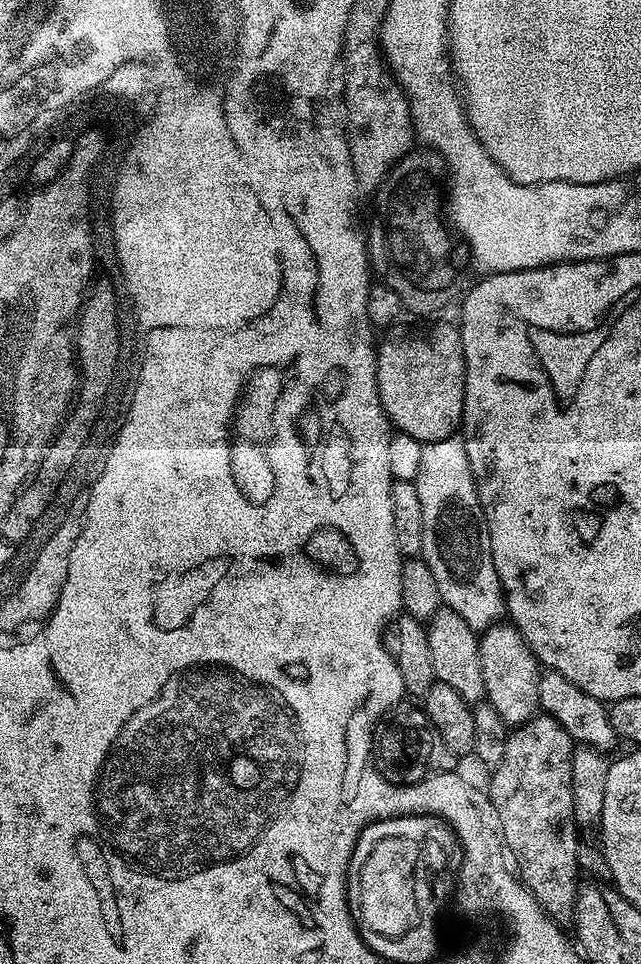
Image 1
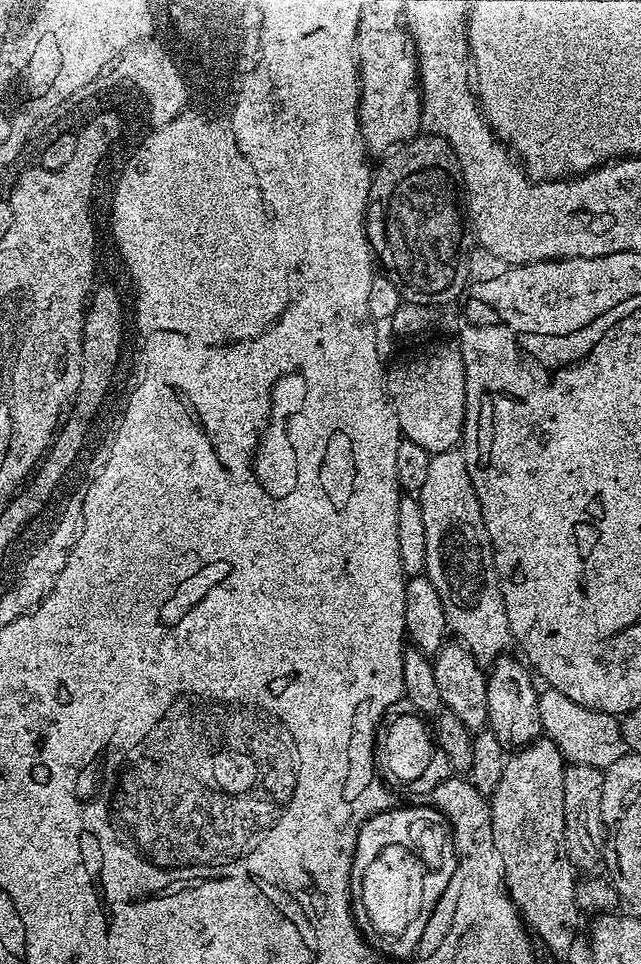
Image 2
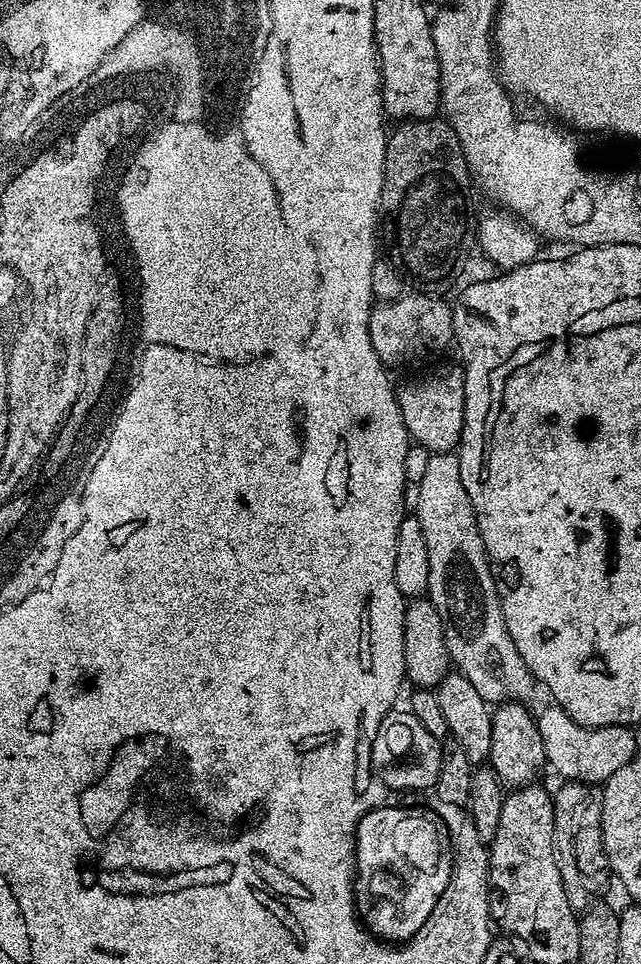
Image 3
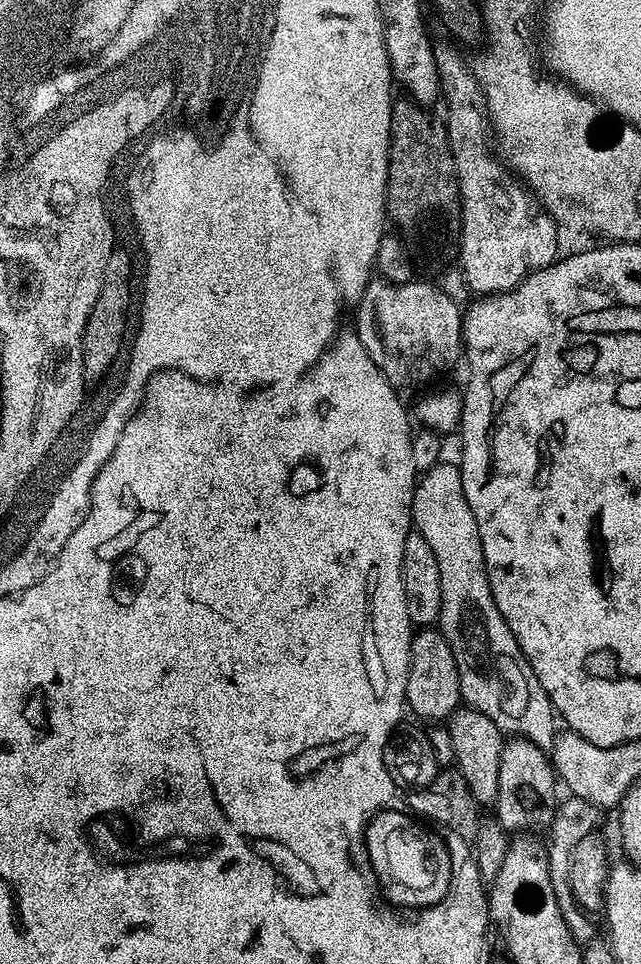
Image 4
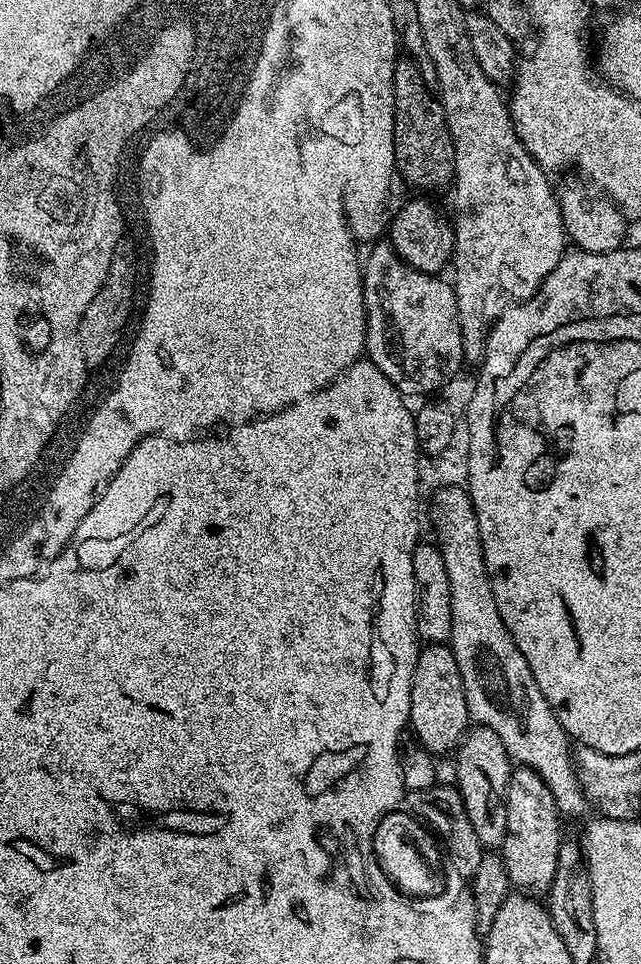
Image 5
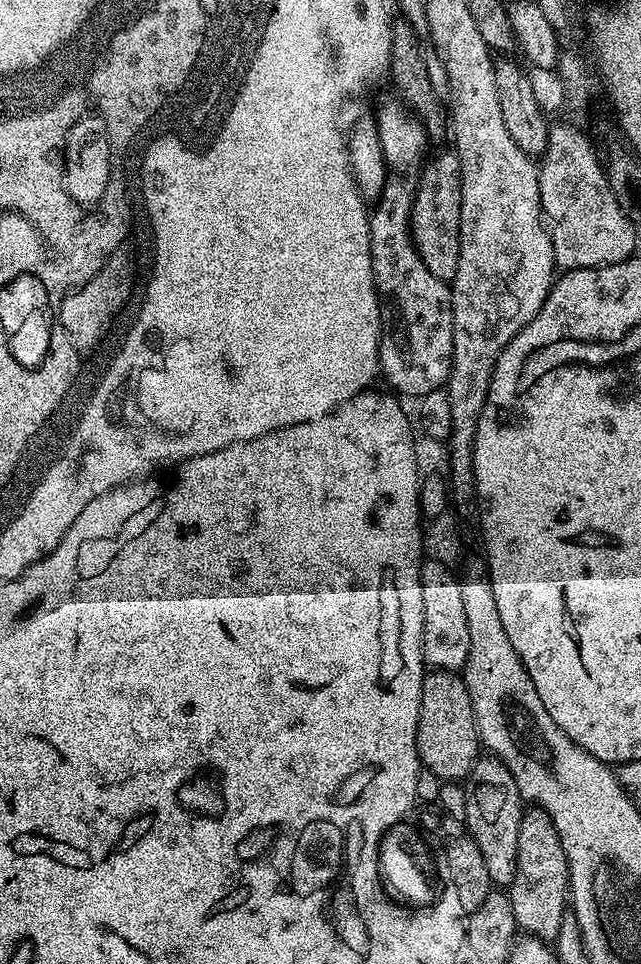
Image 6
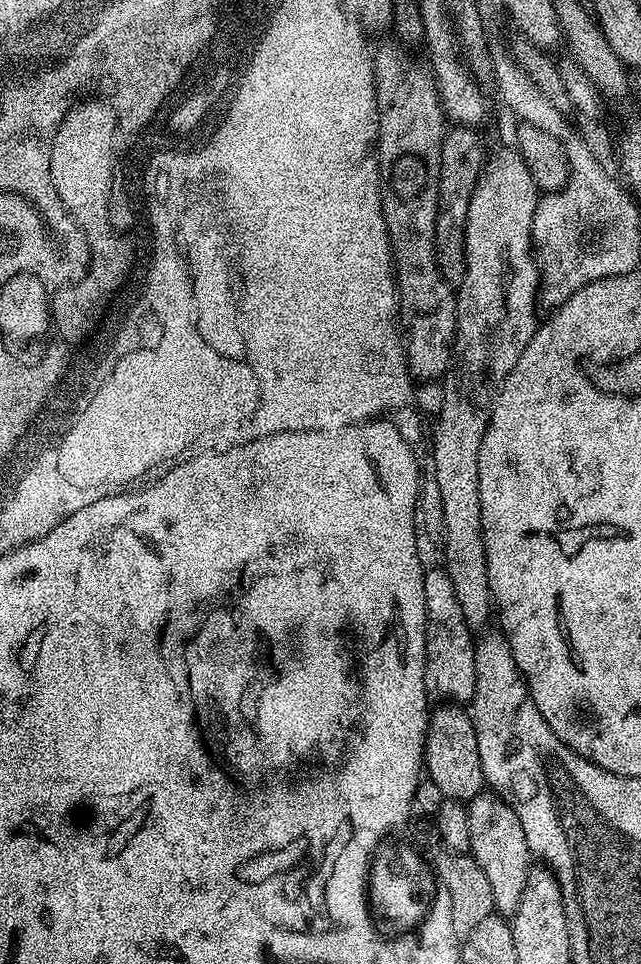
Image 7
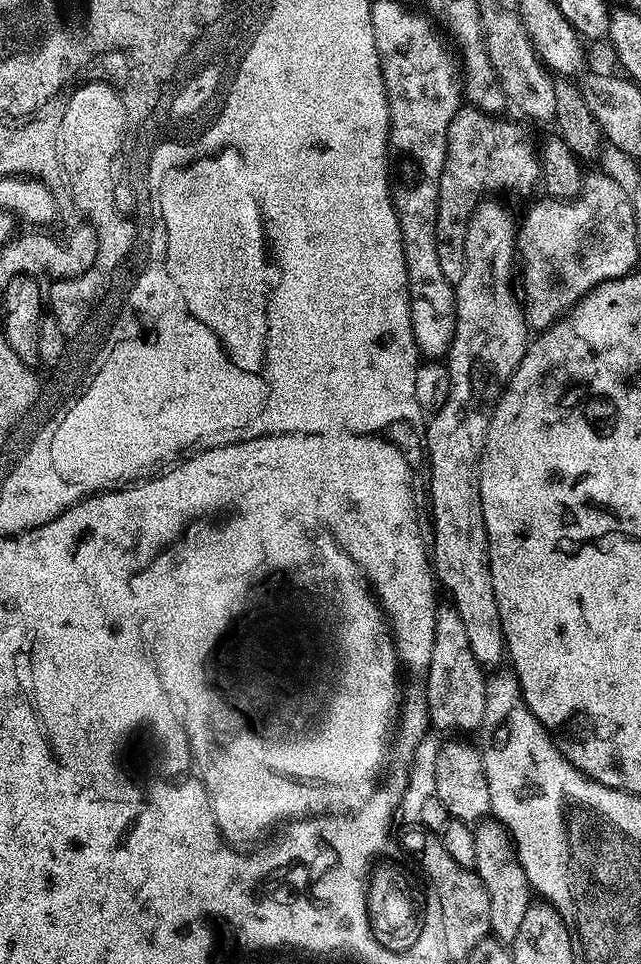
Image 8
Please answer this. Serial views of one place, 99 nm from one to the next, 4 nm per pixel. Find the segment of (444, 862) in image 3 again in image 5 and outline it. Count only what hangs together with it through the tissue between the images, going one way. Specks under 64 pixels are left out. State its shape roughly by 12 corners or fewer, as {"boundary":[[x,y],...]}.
{"boundary":[[404,810],[374,830],[374,854],[412,892],[436,892],[437,837]]}

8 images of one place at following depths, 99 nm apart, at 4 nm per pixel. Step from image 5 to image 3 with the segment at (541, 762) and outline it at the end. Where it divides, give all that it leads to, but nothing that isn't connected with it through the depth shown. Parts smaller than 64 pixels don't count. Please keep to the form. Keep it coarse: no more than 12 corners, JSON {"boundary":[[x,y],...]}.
{"boundary":[[431,453],[414,514],[449,661],[489,706],[534,677],[506,630],[465,469]]}

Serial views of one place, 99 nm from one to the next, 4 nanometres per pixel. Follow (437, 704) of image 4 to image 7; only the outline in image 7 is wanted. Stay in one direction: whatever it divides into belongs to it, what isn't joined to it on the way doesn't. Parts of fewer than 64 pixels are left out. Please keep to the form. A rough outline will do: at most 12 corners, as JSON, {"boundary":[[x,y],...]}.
{"boundary":[[444,702],[426,720],[422,764],[444,799],[485,791],[472,717]]}

